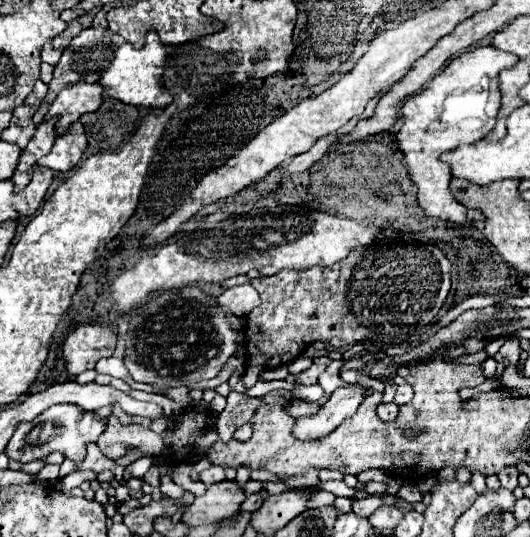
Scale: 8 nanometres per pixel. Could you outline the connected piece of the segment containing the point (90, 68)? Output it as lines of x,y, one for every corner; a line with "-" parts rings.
97,26
97,28
87,28
87,30
83,30
79,36
75,36
75,38
71,40
71,44
63,50
63,56
61,56
59,64
55,66
53,80
49,82
49,92
47,92
47,96
43,98
39,110
35,112
33,122
35,122
35,124
41,124
41,120
43,120
43,116
47,114
51,102
55,100
55,96
57,96
65,86
77,84
77,82
97,82
99,72
103,72
103,70
107,68
107,64
111,62
111,56
113,56
113,52
115,52
115,46
119,46
119,44
123,44
123,42
125,42
125,40
123,40
121,36
111,34
109,30
105,30
105,28
101,28
101,26

